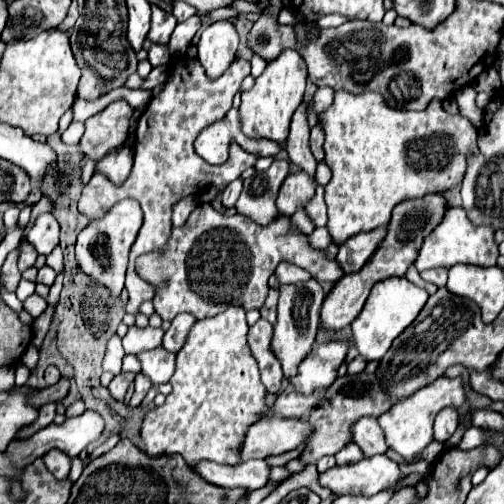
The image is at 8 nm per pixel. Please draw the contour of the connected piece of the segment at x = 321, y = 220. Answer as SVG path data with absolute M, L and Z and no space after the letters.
M318 185L314 199L310 199L310 203L306 203L304 213L310 217L314 227L326 225L326 203L324 203L324 187L322 185Z

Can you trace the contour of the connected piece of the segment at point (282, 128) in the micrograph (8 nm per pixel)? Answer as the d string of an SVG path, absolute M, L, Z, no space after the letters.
M288 49L278 59L268 63L264 73L256 79L254 87L242 93L240 121L244 135L250 139L270 139L276 143L286 143L292 113L302 103L304 85L306 85L306 63L304 59L300 59L296 51Z

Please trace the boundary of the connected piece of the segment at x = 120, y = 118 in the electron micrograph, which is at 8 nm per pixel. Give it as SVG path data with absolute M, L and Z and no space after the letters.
M124 101L110 103L104 111L86 121L86 131L80 141L80 149L86 157L98 161L112 149L120 147L128 137L128 123L134 109Z

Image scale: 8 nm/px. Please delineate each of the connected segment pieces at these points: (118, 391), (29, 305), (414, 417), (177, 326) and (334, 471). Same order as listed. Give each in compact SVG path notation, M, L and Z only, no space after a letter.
M120 373L112 379L112 383L108 385L108 391L110 391L110 397L114 401L124 401L124 395L130 387L130 383L134 381L134 373Z
M30 295L24 303L22 303L22 307L32 315L32 319L36 319L36 317L40 317L44 311L46 311L46 299L42 299L40 295Z
M438 377L434 383L422 387L422 391L410 395L410 399L400 399L390 411L378 417L378 423L384 429L388 447L394 449L398 455L402 455L406 461L412 461L428 443L432 443L432 425L436 415L446 407L454 407L460 411L464 405L466 405L466 389L462 377L456 379Z
M180 313L170 323L170 329L164 335L164 349L170 353L178 353L182 349L182 343L186 343L186 335L190 333L190 327L196 323L196 319L190 313Z
M374 455L354 465L332 467L320 475L320 485L342 495L376 495L380 491L398 491L406 475L386 455Z

